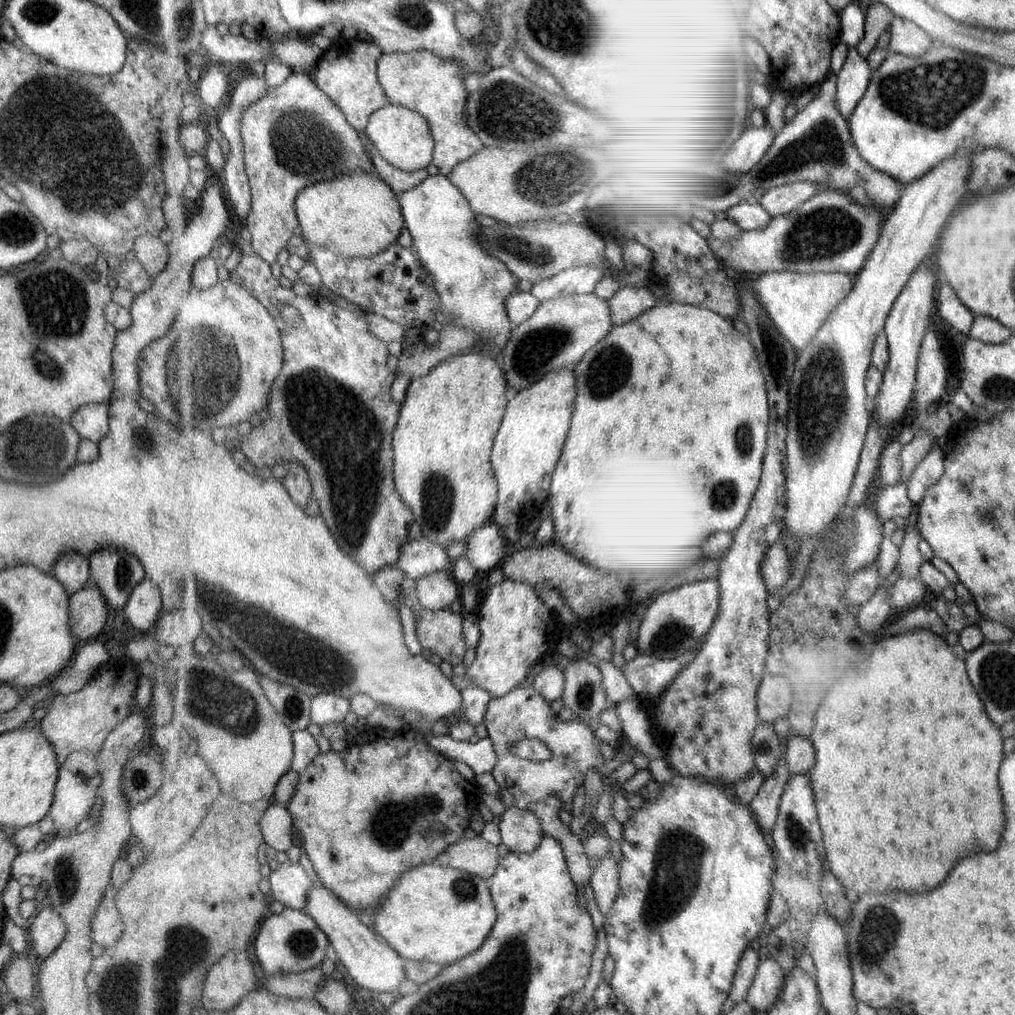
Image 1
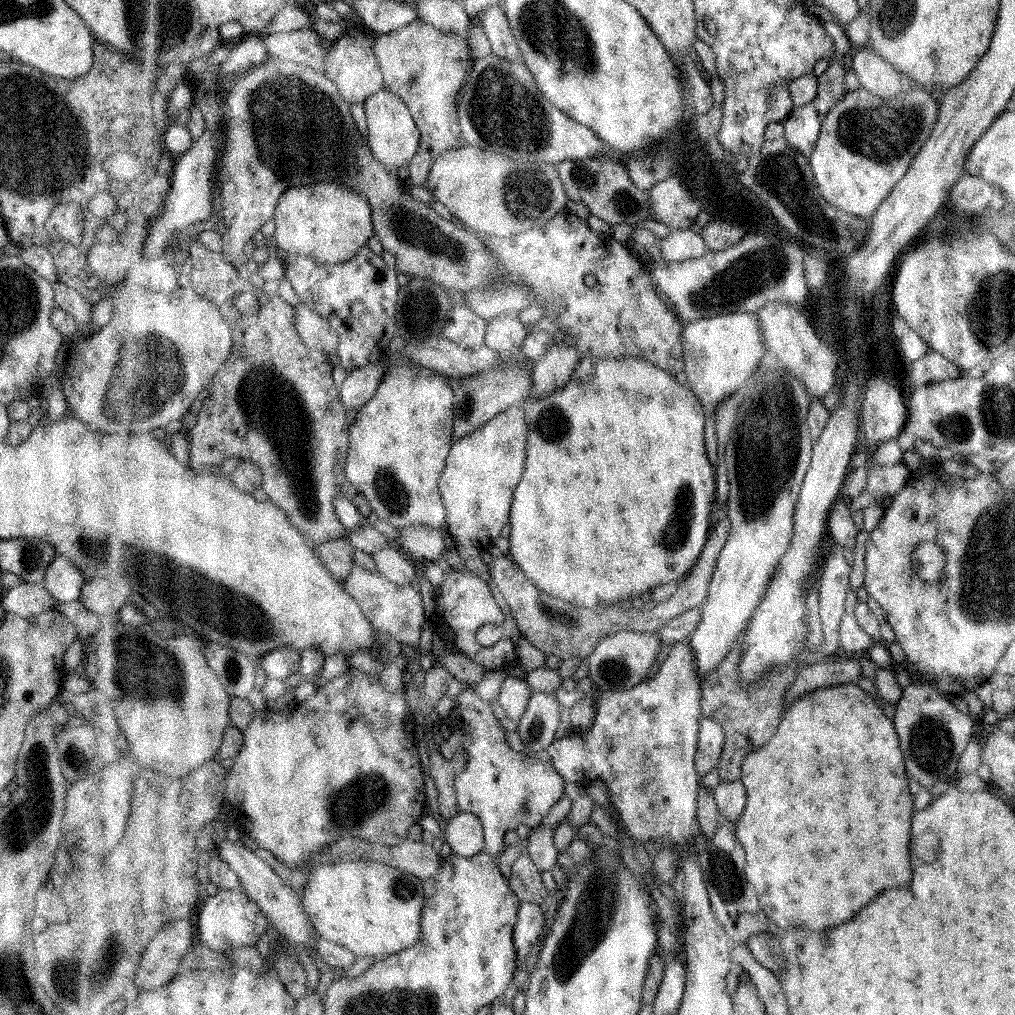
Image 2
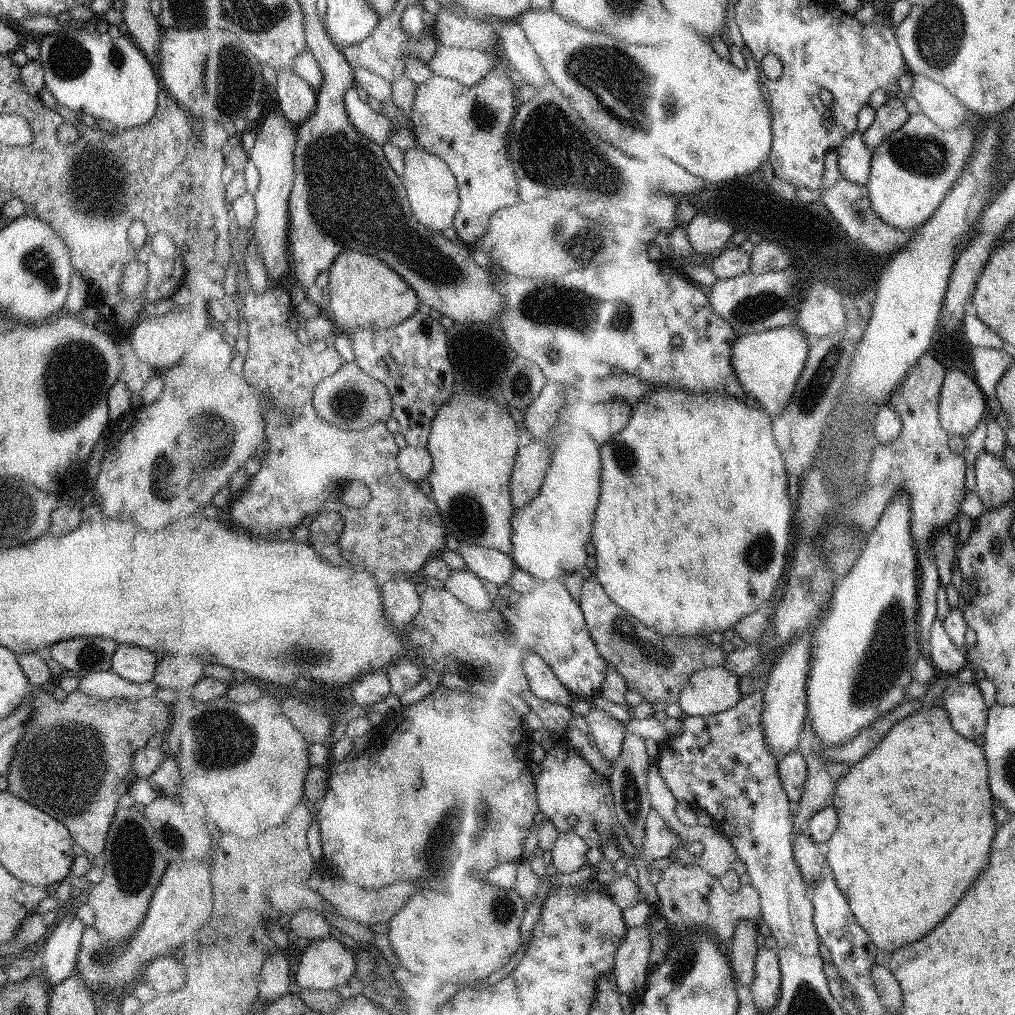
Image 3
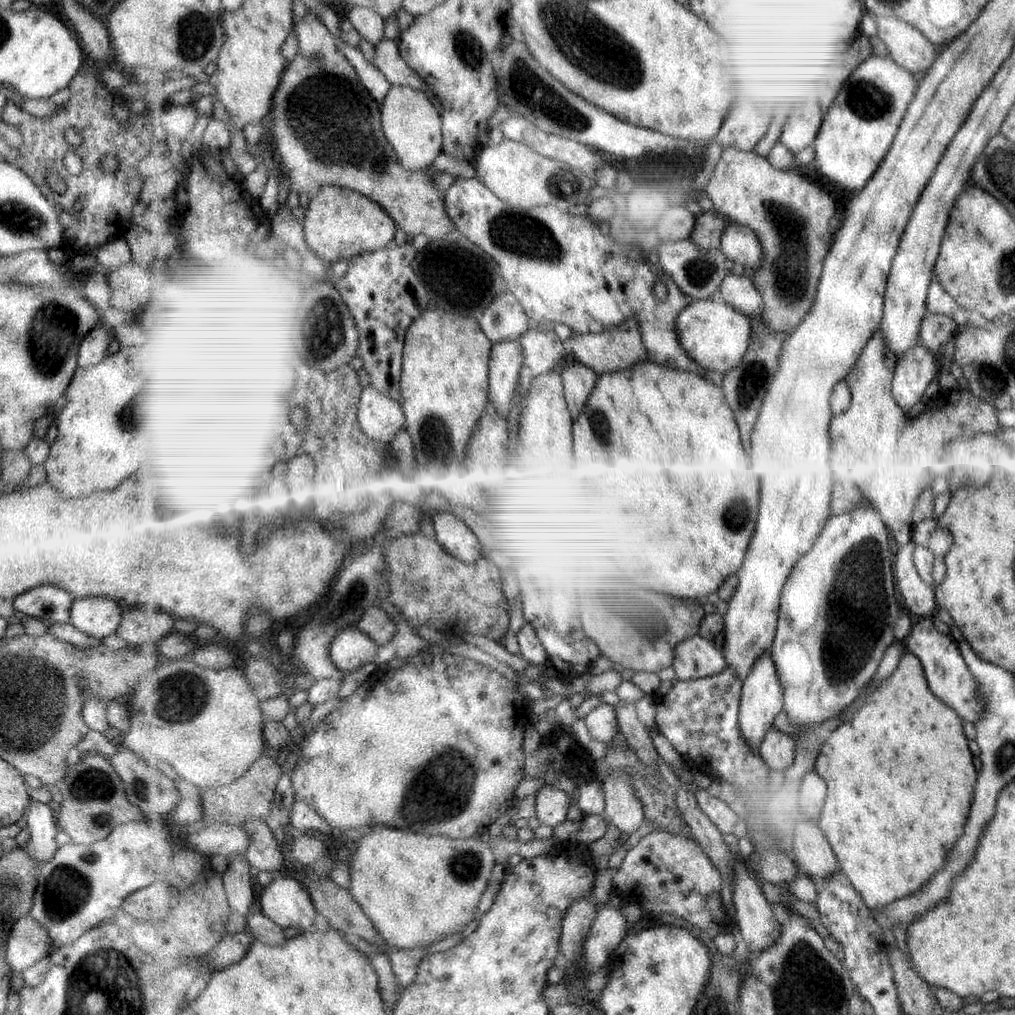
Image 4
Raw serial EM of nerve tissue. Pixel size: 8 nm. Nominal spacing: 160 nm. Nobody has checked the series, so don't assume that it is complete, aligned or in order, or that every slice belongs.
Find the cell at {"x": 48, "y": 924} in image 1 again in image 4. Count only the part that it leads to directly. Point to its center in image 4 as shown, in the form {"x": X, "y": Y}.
{"x": 29, "y": 942}

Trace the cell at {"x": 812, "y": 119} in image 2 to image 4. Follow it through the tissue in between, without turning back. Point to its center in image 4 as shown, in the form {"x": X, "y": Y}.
{"x": 803, "y": 128}

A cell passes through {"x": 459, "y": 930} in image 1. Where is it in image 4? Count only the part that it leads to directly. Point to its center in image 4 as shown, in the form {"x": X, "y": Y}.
{"x": 421, "y": 891}

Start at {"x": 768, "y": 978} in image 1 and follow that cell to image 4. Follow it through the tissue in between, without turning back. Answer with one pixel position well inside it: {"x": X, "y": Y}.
{"x": 760, "y": 928}

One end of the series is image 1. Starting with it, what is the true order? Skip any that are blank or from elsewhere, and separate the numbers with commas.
1, 2, 3, 4

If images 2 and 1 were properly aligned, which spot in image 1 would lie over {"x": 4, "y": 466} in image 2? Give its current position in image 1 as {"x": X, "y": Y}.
{"x": 83, "y": 486}

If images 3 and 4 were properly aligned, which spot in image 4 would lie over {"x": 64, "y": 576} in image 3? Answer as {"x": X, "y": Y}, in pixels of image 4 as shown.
{"x": 23, "y": 528}

